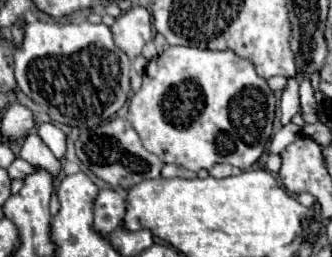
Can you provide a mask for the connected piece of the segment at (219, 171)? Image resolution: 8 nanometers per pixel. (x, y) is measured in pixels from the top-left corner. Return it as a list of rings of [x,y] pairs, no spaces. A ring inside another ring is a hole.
[[[215,164],[209,174],[213,178],[227,178],[227,176],[235,176],[235,174],[241,174],[241,170],[237,170],[235,166],[229,166],[229,164]]]

